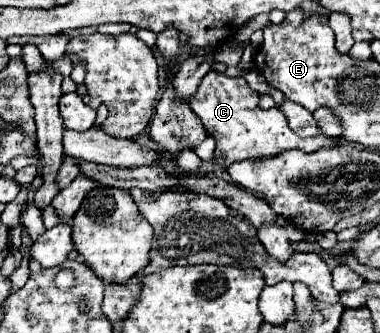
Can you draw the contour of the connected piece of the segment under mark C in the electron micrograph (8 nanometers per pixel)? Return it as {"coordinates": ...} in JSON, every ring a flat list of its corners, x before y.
{"coordinates":[[209,72,197,92,191,96,191,110,203,120,203,126,207,128,207,134,217,140,215,146,215,162,221,166,227,166,231,162,239,162,243,158,263,158,271,154,279,154,283,150,299,148,303,152,315,152,319,148,331,148,331,146,341,146,339,138,327,138,327,136,311,136,311,138,301,138,297,136,289,124,287,118,283,118,283,112,279,108,269,108,261,110,257,106,259,94,247,86,247,82,239,78,229,78,225,74]]}

